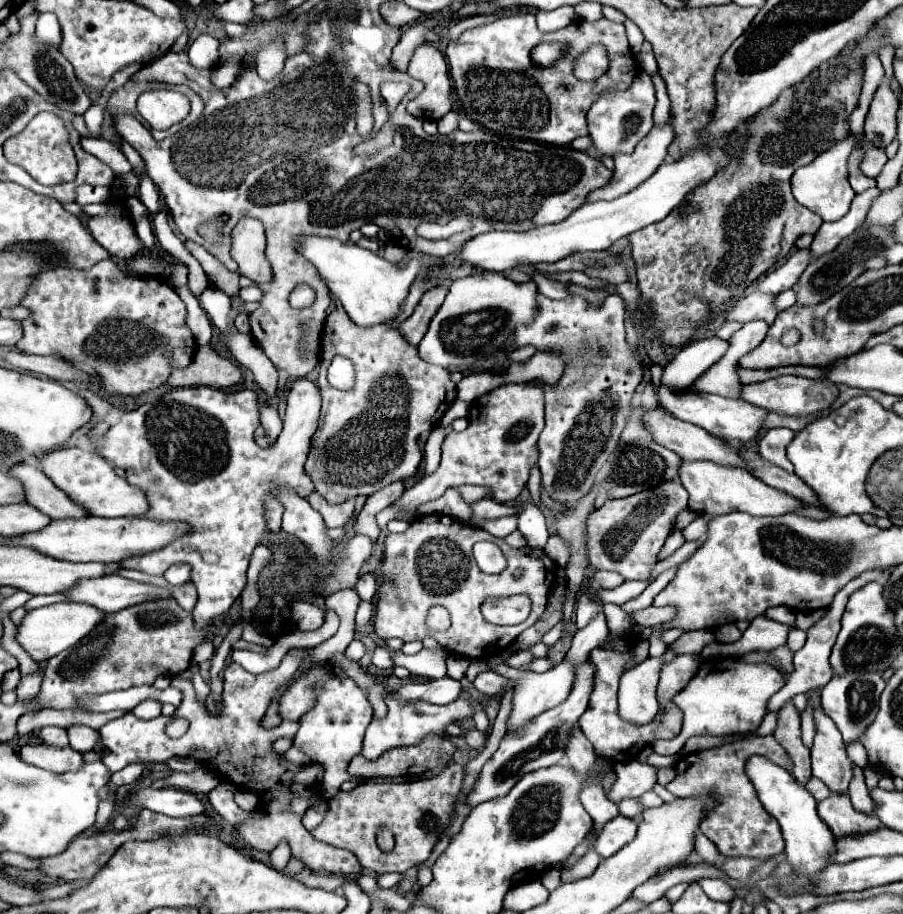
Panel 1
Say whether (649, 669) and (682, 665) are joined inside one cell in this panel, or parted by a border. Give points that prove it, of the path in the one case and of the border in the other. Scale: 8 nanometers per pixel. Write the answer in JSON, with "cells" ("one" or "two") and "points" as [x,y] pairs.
{"cells":"two","points":[[661,703],[657,699],[656,694],[657,685],[659,682],[659,675],[662,666],[665,665],[665,663],[670,663],[677,655]]}

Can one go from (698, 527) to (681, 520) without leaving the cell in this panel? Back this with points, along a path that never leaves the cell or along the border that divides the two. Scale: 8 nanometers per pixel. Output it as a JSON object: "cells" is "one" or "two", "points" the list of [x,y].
{"cells":"two","points":[[682,530],[686,528],[699,515]]}

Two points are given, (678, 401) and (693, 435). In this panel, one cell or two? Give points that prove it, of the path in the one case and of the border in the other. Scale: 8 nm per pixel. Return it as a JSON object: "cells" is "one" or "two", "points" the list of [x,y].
{"cells":"two","points":[[659,407],[662,407],[667,413],[674,415],[684,422],[700,426],[700,428],[707,430],[718,438],[723,438],[733,445],[741,446]]}

